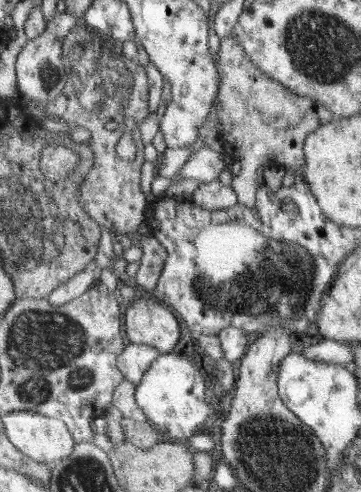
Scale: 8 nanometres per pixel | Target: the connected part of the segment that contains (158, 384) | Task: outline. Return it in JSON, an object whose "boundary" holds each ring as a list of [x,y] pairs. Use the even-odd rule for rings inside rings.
{"boundary":[[[161,355],[151,365],[150,370],[143,376],[142,383],[136,390],[136,401],[148,417],[148,422],[157,425],[168,441],[186,443],[189,437],[199,433],[205,433],[205,425],[210,425],[211,421],[218,419],[219,405],[207,402],[207,387],[205,387],[205,377],[201,369],[197,367],[195,357],[189,355]]]}

